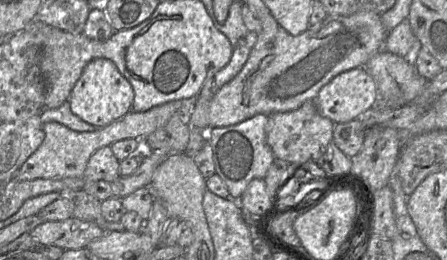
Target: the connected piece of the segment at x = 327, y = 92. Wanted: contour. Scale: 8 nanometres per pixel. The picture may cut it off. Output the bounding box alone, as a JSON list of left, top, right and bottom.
[315,67,378,124]

